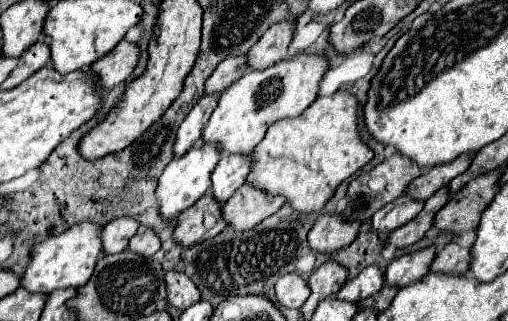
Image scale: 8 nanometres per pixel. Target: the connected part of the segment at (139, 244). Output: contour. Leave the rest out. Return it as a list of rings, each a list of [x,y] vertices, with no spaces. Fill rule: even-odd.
[[[142,228],[132,240],[128,250],[140,254],[140,256],[154,256],[160,250],[160,238],[152,228]]]

